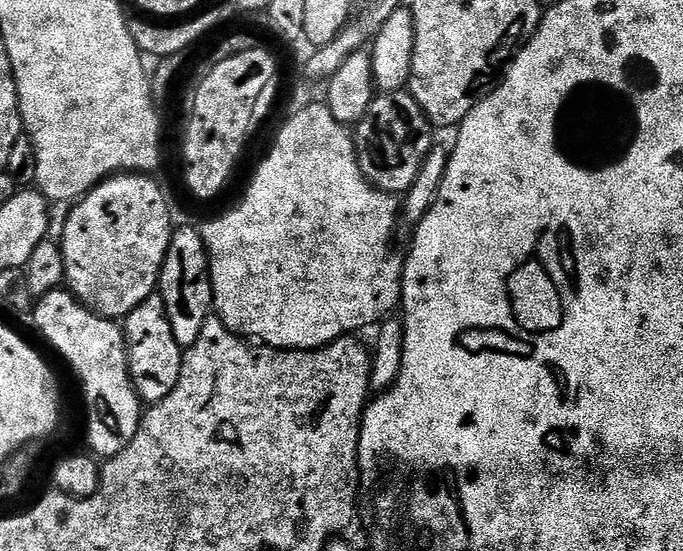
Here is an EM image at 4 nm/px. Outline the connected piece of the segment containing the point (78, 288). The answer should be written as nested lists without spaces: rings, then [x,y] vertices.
[[[113,174],[71,205],[59,246],[64,255],[67,287],[81,304],[99,316],[123,318],[157,291],[160,271],[174,231],[172,212],[160,184],[148,174]]]

